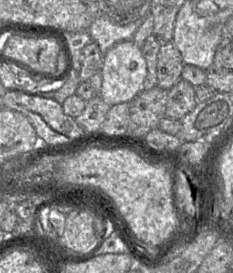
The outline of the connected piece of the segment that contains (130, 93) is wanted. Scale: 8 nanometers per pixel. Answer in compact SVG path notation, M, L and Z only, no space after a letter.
M132 40L117 43L103 56L99 96L113 106L130 103L143 91L147 75L146 60Z

